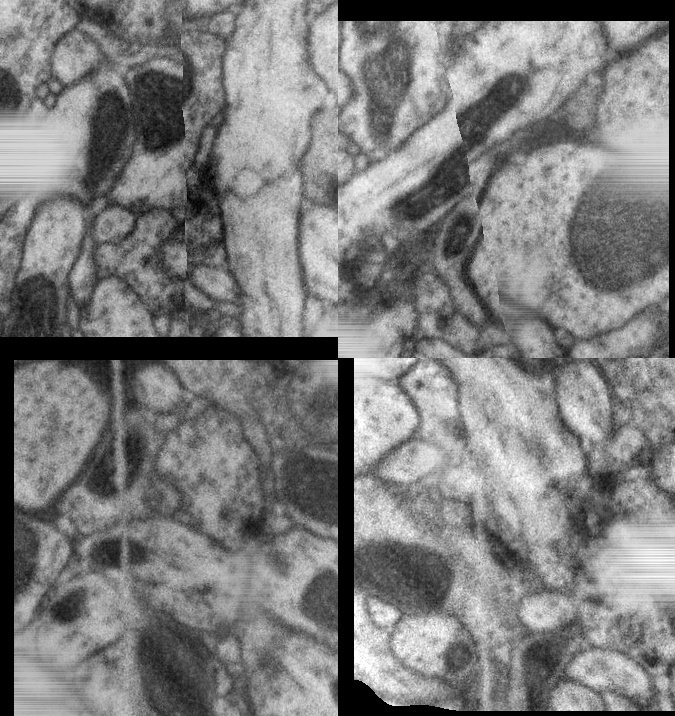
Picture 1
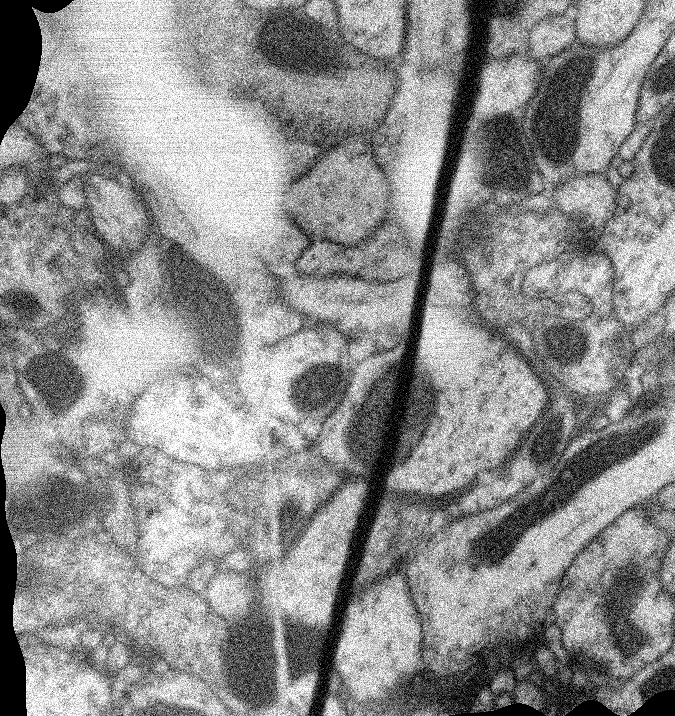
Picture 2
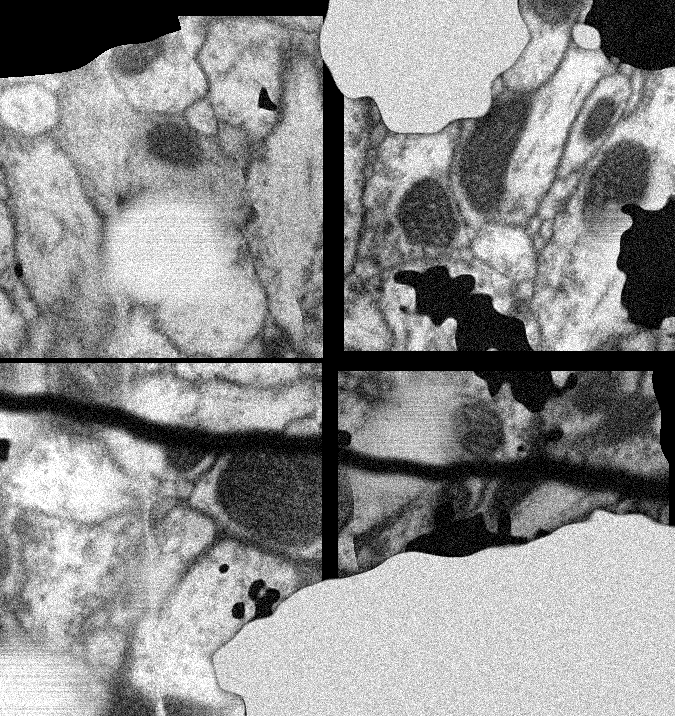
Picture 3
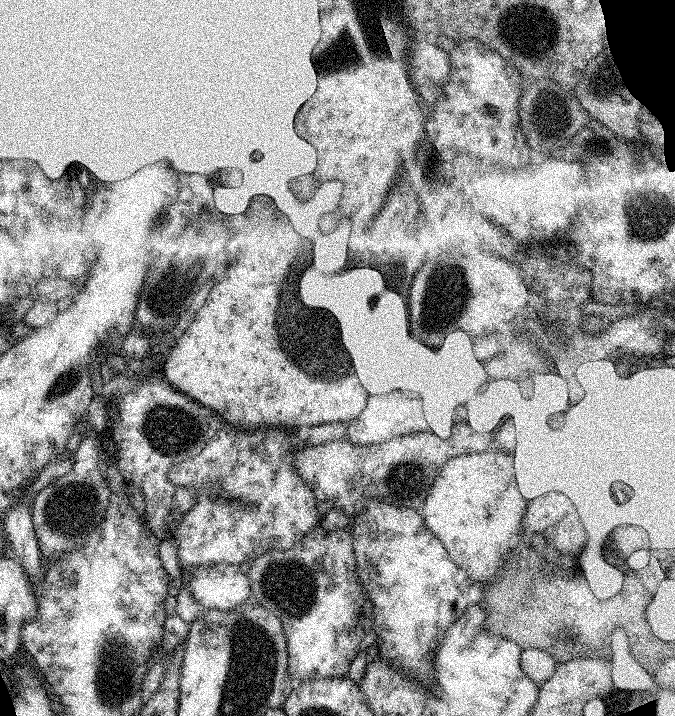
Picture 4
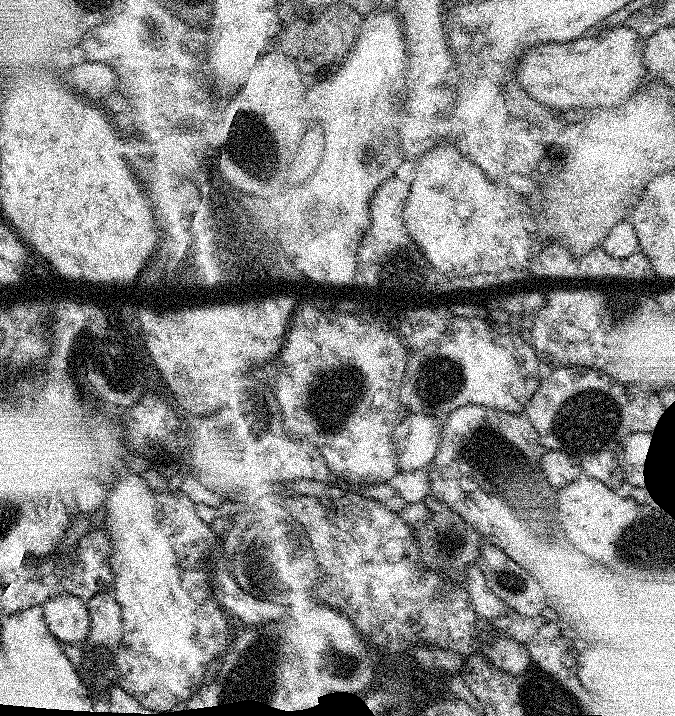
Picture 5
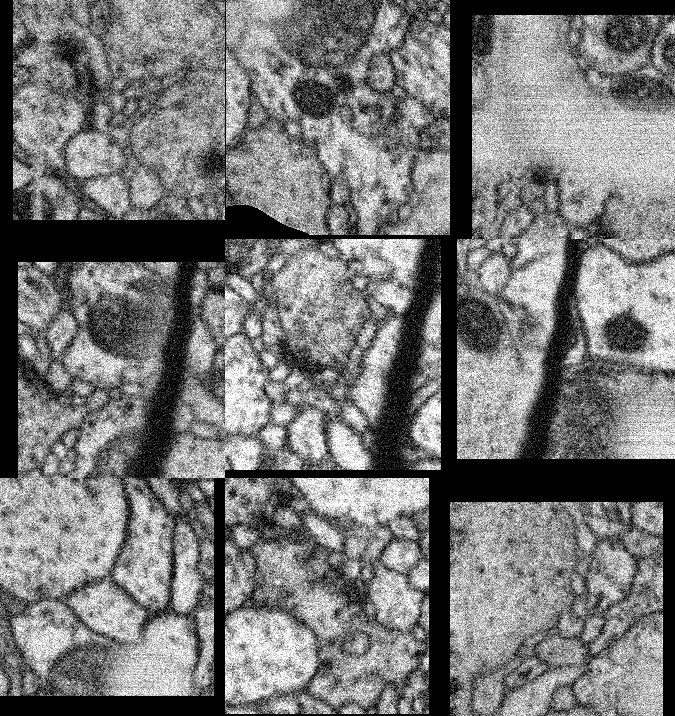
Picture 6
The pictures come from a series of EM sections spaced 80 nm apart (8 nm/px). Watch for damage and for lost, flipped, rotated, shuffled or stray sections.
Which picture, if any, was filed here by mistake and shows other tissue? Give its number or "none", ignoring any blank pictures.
6

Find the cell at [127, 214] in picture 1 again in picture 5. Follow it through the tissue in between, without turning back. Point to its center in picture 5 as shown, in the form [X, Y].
[558, 469]

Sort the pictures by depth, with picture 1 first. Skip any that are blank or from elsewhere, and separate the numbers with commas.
1, 2, 3, 4, 5

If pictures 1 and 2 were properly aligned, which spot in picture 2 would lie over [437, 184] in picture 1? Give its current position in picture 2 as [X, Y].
[576, 478]

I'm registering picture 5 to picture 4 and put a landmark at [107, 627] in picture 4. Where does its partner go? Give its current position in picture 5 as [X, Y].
[390, 574]

